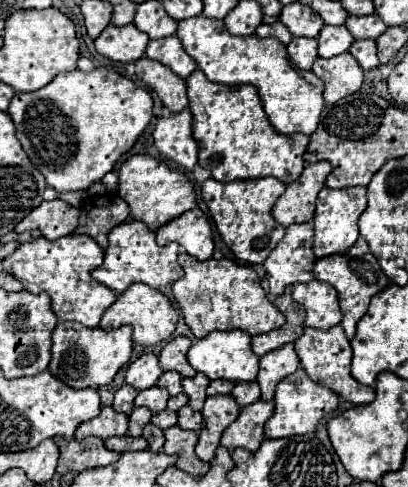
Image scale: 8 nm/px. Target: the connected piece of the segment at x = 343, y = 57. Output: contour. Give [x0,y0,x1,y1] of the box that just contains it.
[312,52,362,104]

